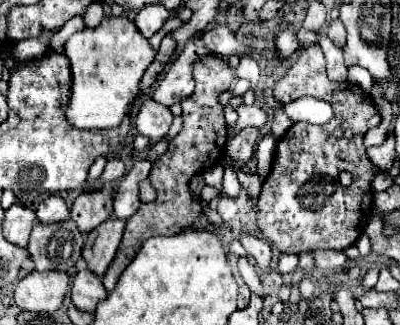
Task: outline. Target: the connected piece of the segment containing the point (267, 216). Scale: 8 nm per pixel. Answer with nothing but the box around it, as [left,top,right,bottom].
[257,45,381,253]

